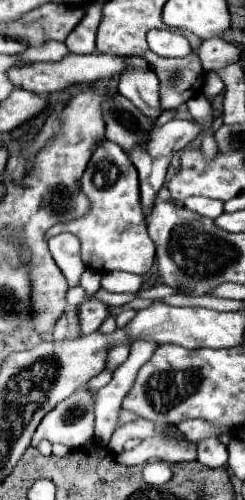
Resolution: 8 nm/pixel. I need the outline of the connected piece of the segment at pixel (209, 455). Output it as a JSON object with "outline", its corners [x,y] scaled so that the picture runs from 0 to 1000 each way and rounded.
{"outline":[[[849,872],[808,884],[808,916],[816,928],[857,936],[898,936],[931,924],[931,896],[890,880],[890,872]]]}

